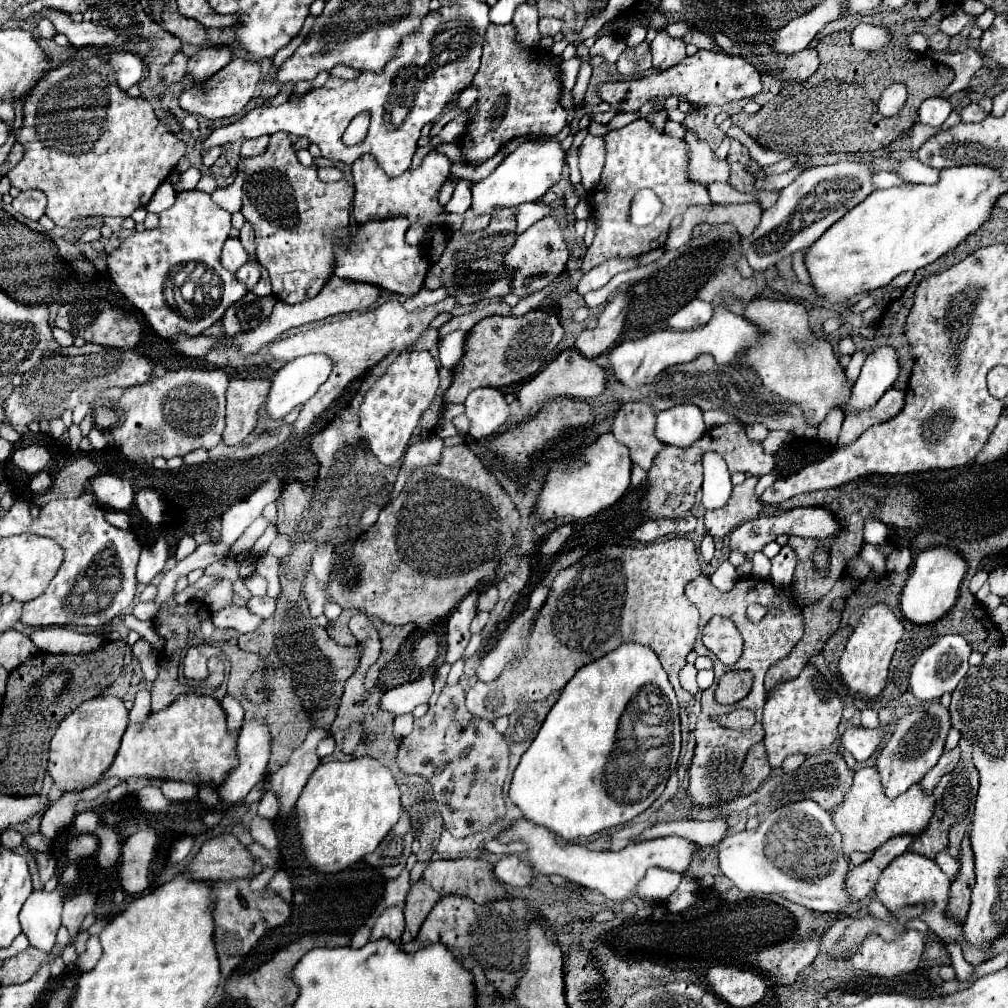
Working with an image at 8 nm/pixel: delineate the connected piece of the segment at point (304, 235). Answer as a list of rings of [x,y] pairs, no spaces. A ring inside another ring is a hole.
[[[273,133],[267,151],[259,157],[239,159],[237,169],[245,171],[241,213],[255,229],[255,257],[271,277],[273,295],[285,303],[299,303],[315,297],[325,281],[333,275],[337,245],[341,249],[343,241],[349,241],[347,233],[351,229],[349,205],[353,199],[353,185],[349,185],[345,179],[335,183],[319,181],[317,165],[305,167],[299,163],[287,133]]]

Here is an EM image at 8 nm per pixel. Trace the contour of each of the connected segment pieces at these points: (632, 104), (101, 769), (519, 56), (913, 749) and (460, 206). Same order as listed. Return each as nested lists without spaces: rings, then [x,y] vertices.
[[[697,51],[697,55],[685,57],[681,65],[675,65],[673,69],[663,73],[647,75],[643,79],[633,79],[633,81],[601,83],[597,89],[597,95],[621,113],[627,113],[627,111],[635,113],[651,97],[667,99],[669,95],[677,95],[677,97],[685,97],[689,103],[699,103],[707,107],[707,105],[723,105],[737,99],[751,99],[761,91],[763,91],[761,73],[747,59],[733,57],[727,53]]]
[[[99,695],[95,699],[85,701],[59,723],[51,739],[47,771],[61,791],[73,791],[79,785],[89,787],[101,777],[101,773],[105,773],[125,733],[127,713],[129,711],[125,709],[121,699],[111,695]]]
[[[489,25],[481,67],[471,83],[479,87],[479,111],[467,133],[457,141],[469,165],[479,165],[491,159],[501,145],[515,137],[555,137],[567,125],[567,113],[557,103],[557,95],[561,91],[559,67],[533,67],[533,59],[543,55],[545,51],[541,49],[517,45],[513,25]]]
[[[933,703],[923,711],[913,711],[909,715],[903,715],[897,721],[891,739],[883,745],[877,757],[881,783],[889,797],[905,793],[905,789],[919,783],[921,777],[937,763],[937,757],[941,757],[941,753],[945,751],[945,739],[949,729],[951,729],[951,715],[949,709],[943,707],[941,703]]]
[[[461,179],[461,181],[457,183],[457,187],[455,187],[455,193],[453,193],[451,201],[447,203],[447,211],[463,215],[469,207],[471,207],[471,191],[469,191],[469,181],[467,181],[467,179]]]

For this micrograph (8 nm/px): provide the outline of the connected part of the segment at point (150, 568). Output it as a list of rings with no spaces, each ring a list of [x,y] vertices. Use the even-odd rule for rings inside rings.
[[[159,537],[151,547],[141,551],[137,565],[137,581],[143,585],[151,583],[153,577],[161,573],[167,557],[169,557],[169,541],[165,537]]]

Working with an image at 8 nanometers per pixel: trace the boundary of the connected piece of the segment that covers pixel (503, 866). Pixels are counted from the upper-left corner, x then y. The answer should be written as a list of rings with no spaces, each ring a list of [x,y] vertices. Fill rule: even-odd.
[[[505,855],[501,857],[495,867],[493,873],[499,881],[511,885],[511,887],[523,887],[523,885],[531,885],[535,873],[533,869],[529,869],[529,863],[525,859],[521,859],[519,855]]]

